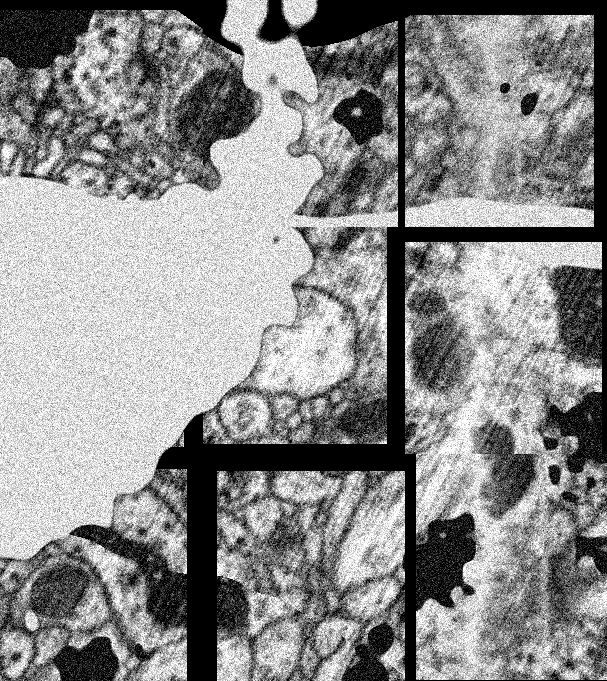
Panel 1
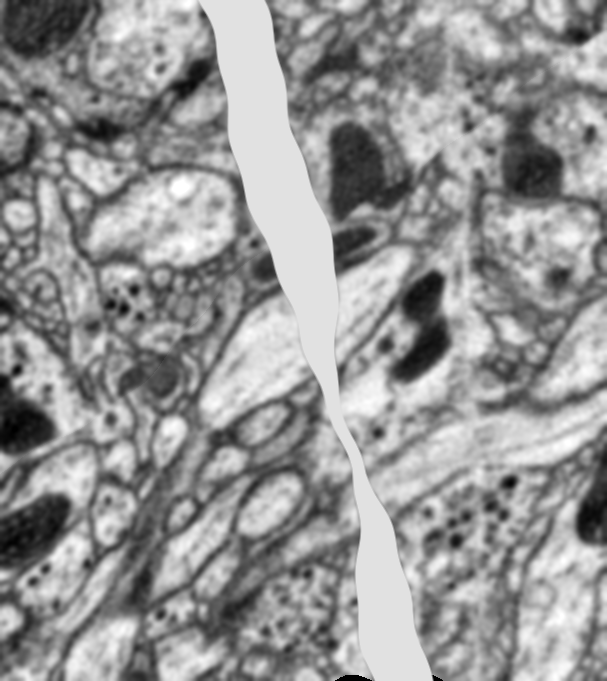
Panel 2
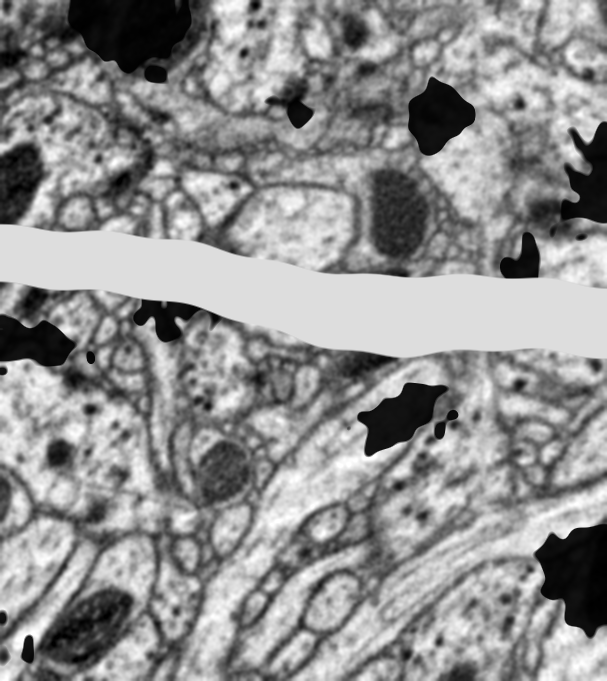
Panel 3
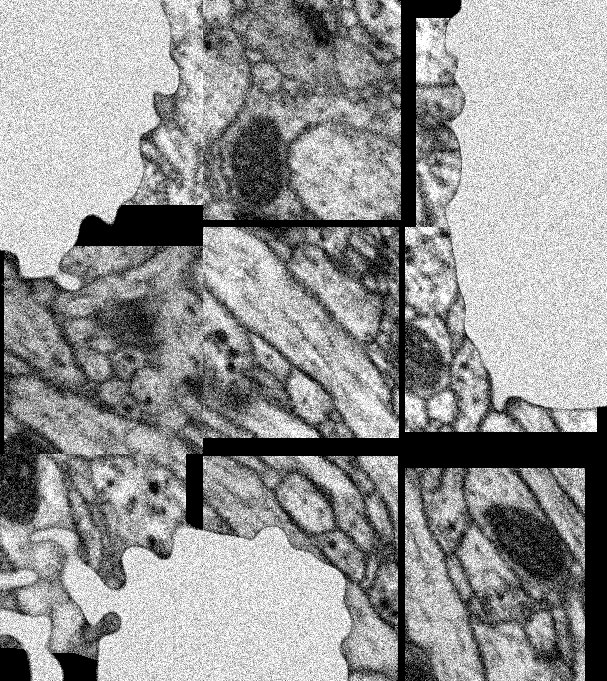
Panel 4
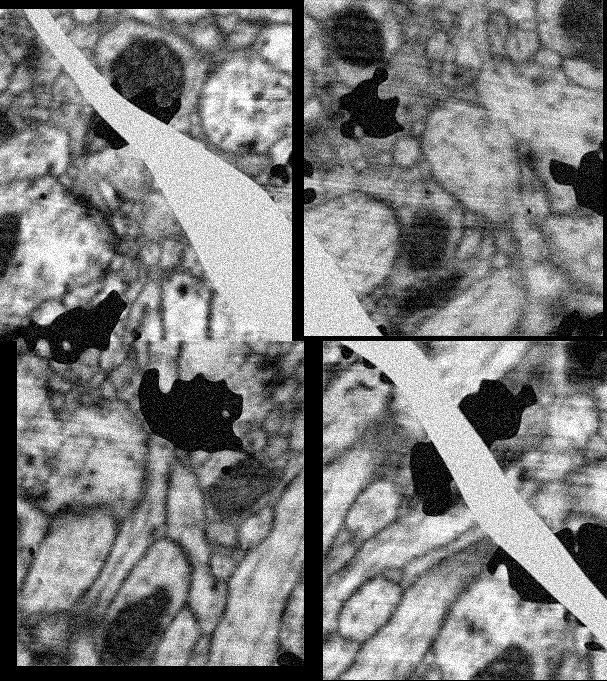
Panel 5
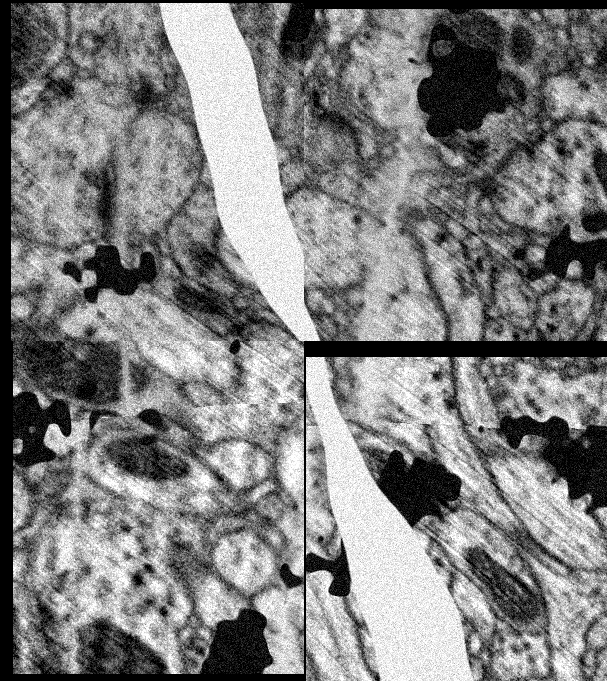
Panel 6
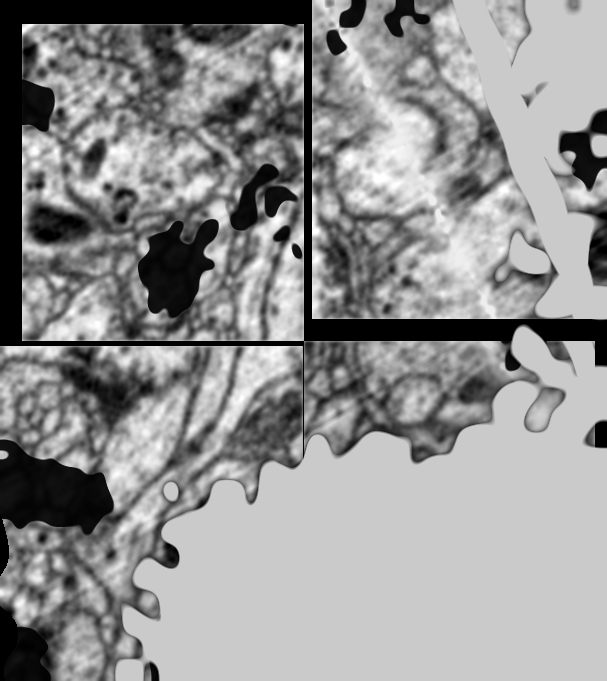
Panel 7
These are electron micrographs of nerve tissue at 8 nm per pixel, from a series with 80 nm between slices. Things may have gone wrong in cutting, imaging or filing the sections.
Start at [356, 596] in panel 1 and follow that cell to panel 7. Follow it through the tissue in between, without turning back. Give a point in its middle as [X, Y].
[412, 403]

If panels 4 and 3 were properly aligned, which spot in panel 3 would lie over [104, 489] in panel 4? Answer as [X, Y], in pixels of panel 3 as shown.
[527, 584]

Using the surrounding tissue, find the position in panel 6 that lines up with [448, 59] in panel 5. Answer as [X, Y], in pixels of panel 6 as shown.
[158, 72]

